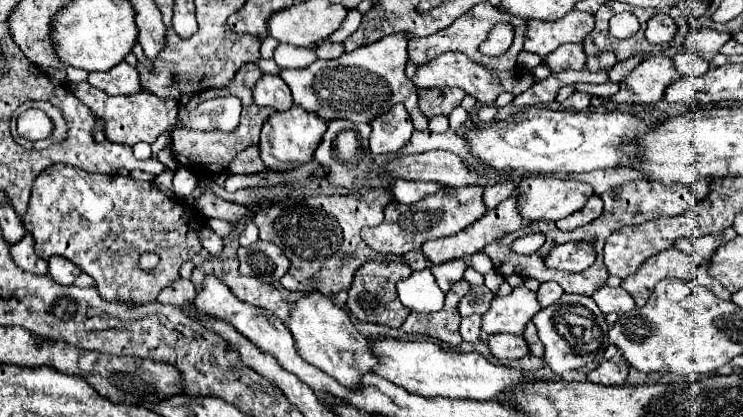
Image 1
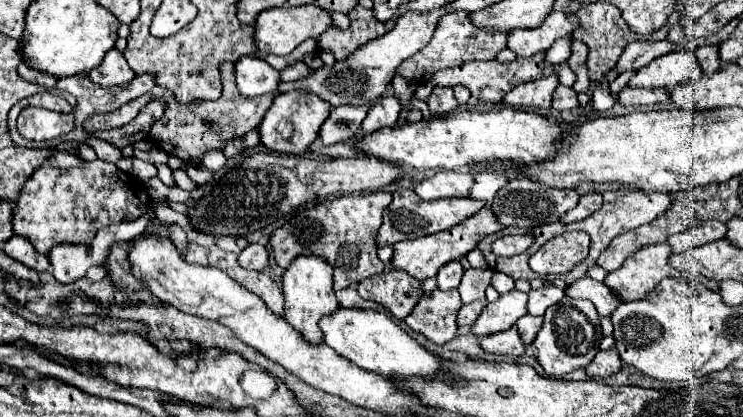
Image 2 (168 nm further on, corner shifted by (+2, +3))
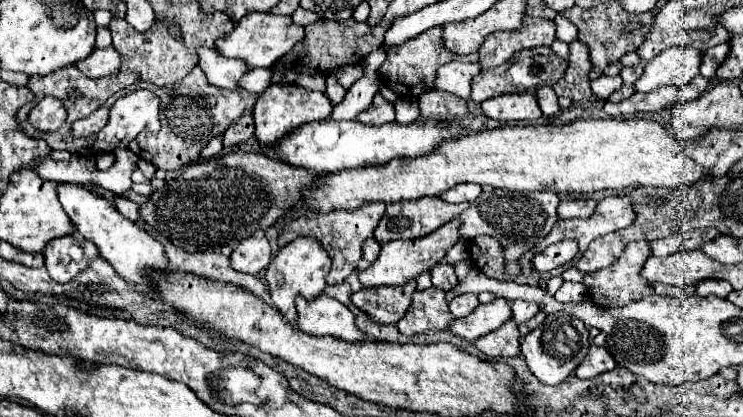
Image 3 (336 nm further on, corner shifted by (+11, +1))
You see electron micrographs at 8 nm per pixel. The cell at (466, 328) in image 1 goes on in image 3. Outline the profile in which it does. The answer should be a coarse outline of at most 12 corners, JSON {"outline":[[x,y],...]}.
{"outline":[[462,294],[450,300],[454,318],[468,316],[478,306],[476,294]]}

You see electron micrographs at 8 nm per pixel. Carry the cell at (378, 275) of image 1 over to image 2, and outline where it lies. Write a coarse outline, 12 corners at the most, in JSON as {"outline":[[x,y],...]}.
{"outline":[[405,270],[361,280],[363,300],[403,320],[417,304],[417,280]]}

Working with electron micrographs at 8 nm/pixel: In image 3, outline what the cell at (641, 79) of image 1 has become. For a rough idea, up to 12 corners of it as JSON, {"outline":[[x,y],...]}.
{"outline":[[674,46],[646,64],[638,92],[686,86],[700,74],[702,50]]}

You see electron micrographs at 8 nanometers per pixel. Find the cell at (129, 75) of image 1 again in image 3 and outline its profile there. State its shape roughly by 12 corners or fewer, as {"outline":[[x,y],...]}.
{"outline":[[94,48],[76,68],[88,78],[120,72],[120,56],[110,48]]}

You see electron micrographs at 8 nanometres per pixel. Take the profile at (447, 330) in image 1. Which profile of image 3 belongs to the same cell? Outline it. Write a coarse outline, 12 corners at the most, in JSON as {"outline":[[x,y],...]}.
{"outline":[[416,292],[396,324],[406,336],[444,330],[452,322],[446,292]]}

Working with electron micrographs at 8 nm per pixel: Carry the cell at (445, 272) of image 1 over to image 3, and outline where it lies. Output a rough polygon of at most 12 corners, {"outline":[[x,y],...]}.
{"outline":[[450,264],[432,268],[432,284],[444,292],[458,284]]}

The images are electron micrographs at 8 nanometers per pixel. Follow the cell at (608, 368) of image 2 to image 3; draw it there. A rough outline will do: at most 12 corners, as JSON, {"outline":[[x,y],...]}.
{"outline":[[590,346],[576,368],[578,378],[596,378],[616,368],[610,352]]}

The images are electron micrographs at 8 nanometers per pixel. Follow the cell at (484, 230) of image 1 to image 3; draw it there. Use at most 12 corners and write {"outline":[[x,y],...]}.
{"outline":[[460,220],[416,240],[382,244],[362,288],[400,286],[460,240]]}

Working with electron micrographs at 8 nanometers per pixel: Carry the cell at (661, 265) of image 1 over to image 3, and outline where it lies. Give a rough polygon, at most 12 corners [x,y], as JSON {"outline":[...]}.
{"outline":[[646,240],[626,244],[622,256],[586,274],[588,298],[602,308],[628,306],[650,294],[686,296],[678,286],[650,284],[640,270]]}

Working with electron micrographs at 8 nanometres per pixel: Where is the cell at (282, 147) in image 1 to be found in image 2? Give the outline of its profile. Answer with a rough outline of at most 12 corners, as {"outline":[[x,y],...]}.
{"outline":[[307,92],[277,94],[259,124],[263,146],[305,154],[329,104]]}

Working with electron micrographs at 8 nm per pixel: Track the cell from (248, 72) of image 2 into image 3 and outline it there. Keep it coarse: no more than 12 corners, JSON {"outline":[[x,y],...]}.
{"outline":[[198,48],[198,66],[208,82],[236,90],[236,78],[248,68],[220,58],[212,48]]}

